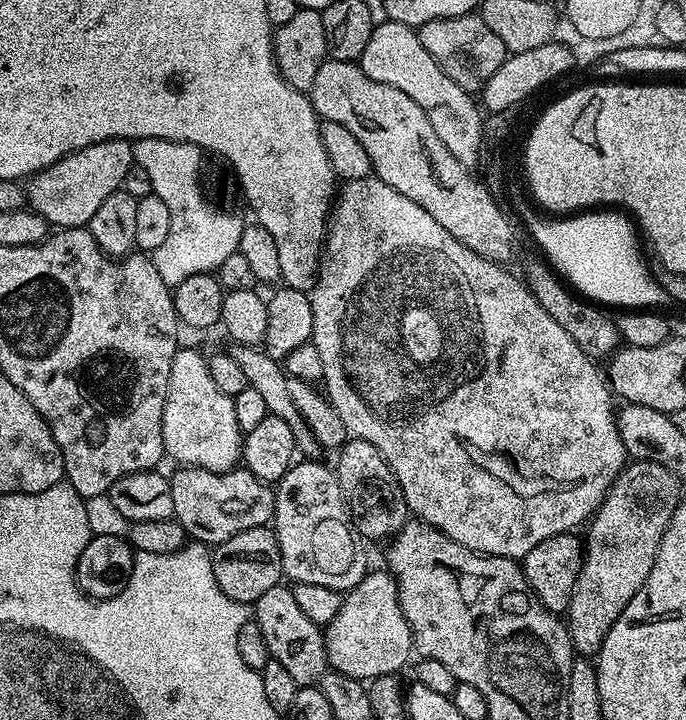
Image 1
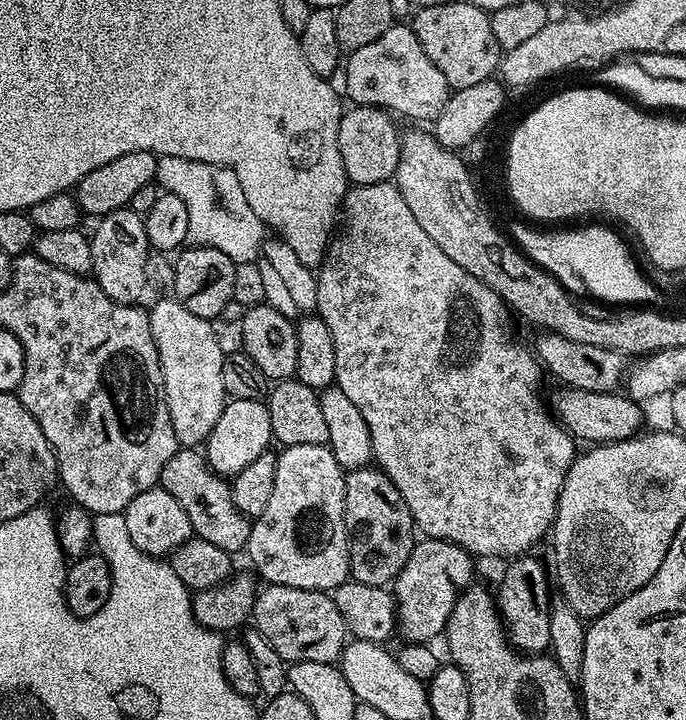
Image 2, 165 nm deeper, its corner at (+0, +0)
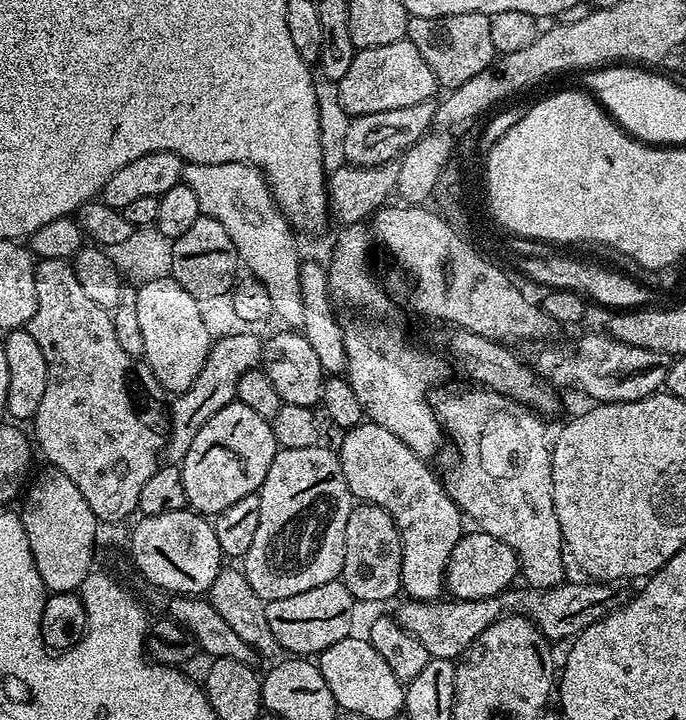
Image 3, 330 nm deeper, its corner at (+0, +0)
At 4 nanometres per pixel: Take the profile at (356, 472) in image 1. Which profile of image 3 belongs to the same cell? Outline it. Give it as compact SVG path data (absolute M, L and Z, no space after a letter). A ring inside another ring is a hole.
M355 505L347 519L341 583L359 603L384 602L401 591L402 544L396 523L380 507Z

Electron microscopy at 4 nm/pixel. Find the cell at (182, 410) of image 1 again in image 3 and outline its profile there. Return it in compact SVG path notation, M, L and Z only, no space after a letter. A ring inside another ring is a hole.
M173 278L146 281L136 288L138 322L146 345L142 359L150 366L154 378L158 378L165 393L187 392L198 378L208 351L213 346L214 336L208 333L208 324L204 321L204 312L200 308L203 308L201 301L194 299Z

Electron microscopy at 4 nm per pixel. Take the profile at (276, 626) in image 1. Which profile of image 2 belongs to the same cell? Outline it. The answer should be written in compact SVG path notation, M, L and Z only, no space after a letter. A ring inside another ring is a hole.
M270 584L255 593L251 609L251 623L278 650L285 662L326 662L336 664L346 643L346 629L342 614L328 592L302 590L294 586Z

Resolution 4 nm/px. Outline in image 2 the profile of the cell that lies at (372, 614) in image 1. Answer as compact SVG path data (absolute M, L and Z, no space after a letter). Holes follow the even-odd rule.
M431 538L415 541L409 560L394 581L398 632L404 635L405 641L428 644L439 632L441 635L447 629L458 595L458 587L452 581L452 576L470 575L472 563L472 553L457 544Z

